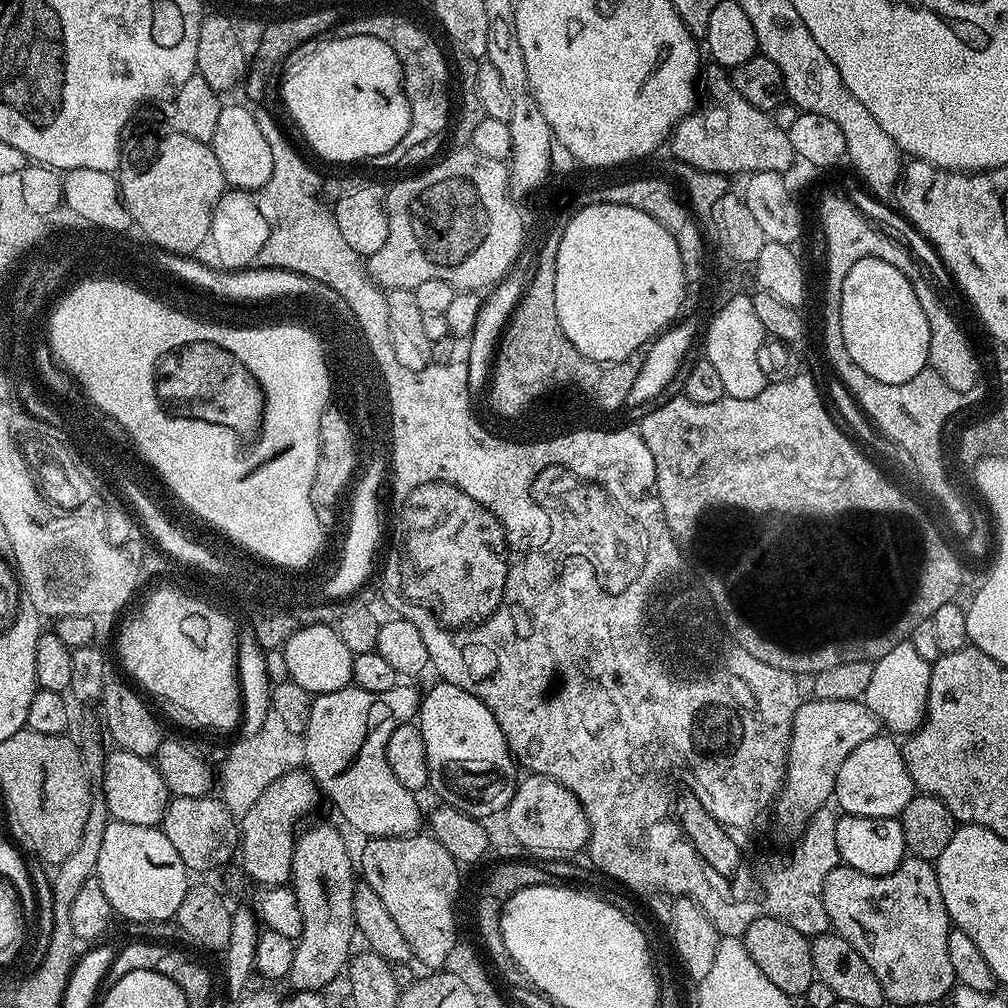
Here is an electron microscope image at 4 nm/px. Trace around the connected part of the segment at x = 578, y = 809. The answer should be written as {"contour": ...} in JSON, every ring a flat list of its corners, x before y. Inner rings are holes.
{"contour":[[528,774,517,783,516,793,512,796,506,809,508,816,508,828,512,836,524,848,533,848,536,852,576,852,585,847,588,842,588,819,574,794,566,786,562,786,553,780,547,780,544,776]]}

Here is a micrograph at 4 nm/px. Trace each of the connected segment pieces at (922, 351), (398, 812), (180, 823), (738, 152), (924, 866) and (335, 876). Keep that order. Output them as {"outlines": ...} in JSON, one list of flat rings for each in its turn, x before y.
{"outlines":[[[874,257,856,262,842,285,841,314,842,338,846,338,846,350,850,350,850,358,854,358,854,362,858,362,858,366,862,366,870,378,892,384,910,382,910,378,929,367,930,329,926,324,926,316,914,286,897,267]],[[398,682,382,694,374,694,370,690,355,686,319,693,313,699,308,724,302,733,305,744,304,764,316,781,317,788,327,799,328,796,332,799,332,804,340,811,341,818,354,831,361,832,364,838,411,836,419,833,422,828,417,793,406,790,406,786,402,786,402,782,394,778,390,771,390,762,386,762,386,742,390,740,390,734,399,724,409,723,420,707,421,693,416,693,408,684,411,683]],[[215,795,172,796,164,811,162,830,170,838,178,858,182,858,189,873,212,872,223,864,233,862,240,846,237,817]],[[719,66,711,67,703,69,702,84,703,87,704,84,708,87,708,100,712,105,705,110,704,116,700,113,700,110,696,110,685,116,677,124,670,137,671,155,682,163,701,168,707,172,722,172,725,174,733,174,732,172,744,172,743,174,753,172,787,173,794,161,794,153,790,146,787,131,779,128,769,113,750,106,750,102,746,102,742,98,742,94,738,94,738,90,731,84,729,73,725,69]],[[908,854,895,870,881,876,862,874,862,870,837,866,830,870,830,874,826,874,826,882,822,886,822,902,831,931,846,938,846,942,850,942,850,946,854,946,854,950,866,958,878,982,882,982,884,998,889,1005,936,1004,957,987,954,966,950,963,950,950,946,950,950,921,946,902,942,902,942,890,938,886,938,874,933,861]],[[312,824,304,833,295,837,293,846,290,887,298,898,298,910,302,910,302,934,295,941,294,962,287,974,292,980,292,988,296,990,324,990,327,984,336,980,336,975,345,971,346,965,353,955,352,935,357,935,354,918,354,894,356,893,358,876,354,871,354,856,348,853,344,845,344,836,332,824]]]}

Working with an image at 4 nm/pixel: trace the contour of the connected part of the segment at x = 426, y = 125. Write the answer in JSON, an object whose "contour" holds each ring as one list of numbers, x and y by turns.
{"contour":[[381,17,379,20,368,20,361,24,352,24,351,27,343,27,338,32,341,36,382,38,382,42,386,42,386,46,390,46,390,50,394,50,394,54,398,54,398,62,402,66,402,74,404,75,404,93,410,102,410,130,406,130,406,134,402,134,402,142,398,142,396,147,397,153,412,152,415,148,422,147,427,140,434,139,444,127,446,129,449,127,450,110,445,105,444,99,444,65,443,60,440,60,440,57,445,54,445,49,435,49,435,45,431,45,421,33,418,33,416,23,405,24,403,20]]}

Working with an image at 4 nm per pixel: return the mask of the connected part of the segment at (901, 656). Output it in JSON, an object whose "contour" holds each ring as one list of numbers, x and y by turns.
{"contour":[[905,642,894,646,890,654,875,661,872,669,874,675,871,676,870,686,866,686,866,694,862,698,864,705,873,712,883,727,885,724,889,728,885,728,889,733,915,732,928,711,928,687,932,665,918,654,918,650,914,650,910,642]]}

